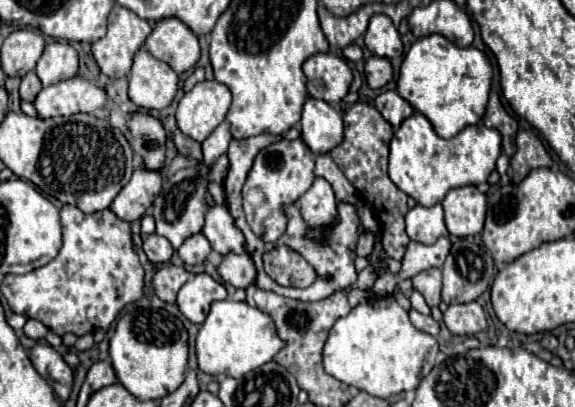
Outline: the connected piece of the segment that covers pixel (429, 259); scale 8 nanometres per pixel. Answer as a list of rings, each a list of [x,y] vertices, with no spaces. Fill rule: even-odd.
[[[439,237],[433,245],[423,245],[417,241],[411,241],[407,245],[407,251],[403,255],[403,269],[395,275],[395,283],[403,279],[411,279],[421,271],[427,271],[429,267],[443,267],[447,255],[451,249],[449,237]]]

